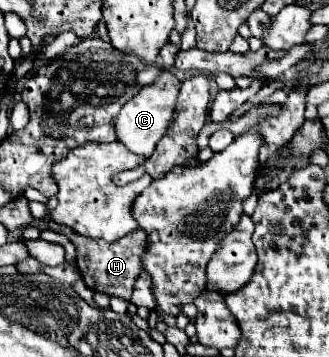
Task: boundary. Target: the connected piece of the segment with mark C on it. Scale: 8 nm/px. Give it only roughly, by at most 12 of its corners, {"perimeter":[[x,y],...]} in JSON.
{"perimeter":[[163,70],[116,117],[118,141],[150,157],[176,119],[181,82]]}

